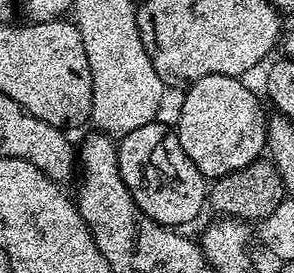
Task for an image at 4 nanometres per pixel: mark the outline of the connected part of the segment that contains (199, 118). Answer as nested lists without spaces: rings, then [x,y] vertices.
[[[212,74],[203,76],[185,90],[182,116],[179,117],[179,122],[175,127],[177,139],[183,152],[187,152],[195,168],[199,168],[199,172],[204,174],[206,179],[216,180],[239,168],[247,168],[266,153],[267,114],[261,111],[262,99],[260,97],[257,99],[243,83],[241,78]]]

